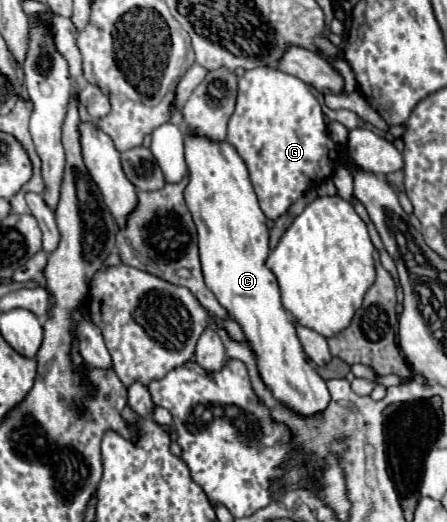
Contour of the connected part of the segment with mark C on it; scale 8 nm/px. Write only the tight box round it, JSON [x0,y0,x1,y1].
[185,135,331,417]

